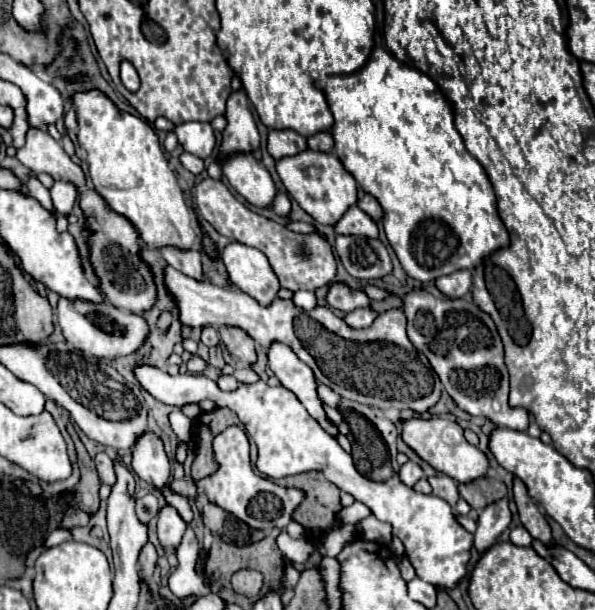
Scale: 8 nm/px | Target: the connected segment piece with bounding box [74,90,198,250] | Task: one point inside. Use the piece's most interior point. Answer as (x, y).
(127, 167)

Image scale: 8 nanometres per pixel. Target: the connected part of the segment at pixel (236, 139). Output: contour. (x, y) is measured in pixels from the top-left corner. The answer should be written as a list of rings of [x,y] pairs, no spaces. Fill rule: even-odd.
[[[244,90],[230,94],[226,104],[226,120],[228,126],[222,132],[220,158],[234,152],[252,152],[260,146],[260,134],[248,108],[248,96]]]

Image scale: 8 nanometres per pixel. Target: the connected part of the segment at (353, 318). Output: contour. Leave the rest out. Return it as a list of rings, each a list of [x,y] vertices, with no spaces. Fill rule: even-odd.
[[[356,308],[350,314],[346,314],[344,320],[352,328],[366,328],[366,326],[370,326],[374,322],[376,316],[378,316],[378,312],[372,310],[372,308]]]

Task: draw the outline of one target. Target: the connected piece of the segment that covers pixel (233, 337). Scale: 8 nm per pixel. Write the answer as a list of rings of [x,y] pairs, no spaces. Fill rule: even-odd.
[[[220,326],[220,338],[222,342],[226,344],[228,352],[232,356],[238,356],[240,364],[254,364],[256,362],[256,350],[254,350],[254,340],[242,330],[242,328],[236,328],[236,326]]]

